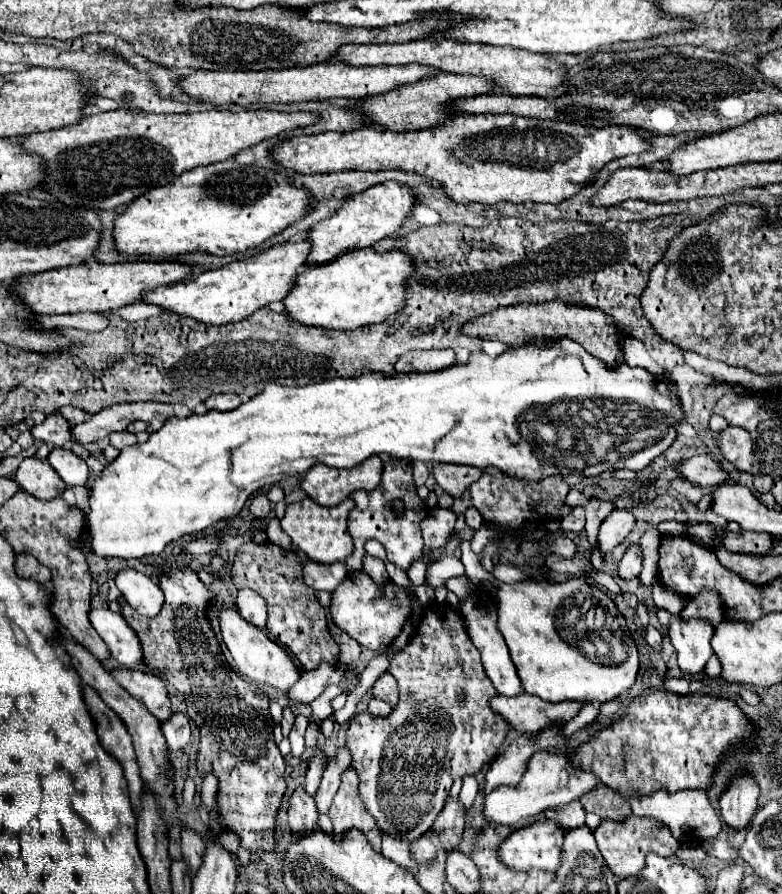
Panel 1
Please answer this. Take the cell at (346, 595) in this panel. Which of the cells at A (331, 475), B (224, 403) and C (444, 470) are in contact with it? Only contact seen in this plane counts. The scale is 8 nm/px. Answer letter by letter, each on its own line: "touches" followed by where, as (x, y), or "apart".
A: apart
B: apart
C: apart

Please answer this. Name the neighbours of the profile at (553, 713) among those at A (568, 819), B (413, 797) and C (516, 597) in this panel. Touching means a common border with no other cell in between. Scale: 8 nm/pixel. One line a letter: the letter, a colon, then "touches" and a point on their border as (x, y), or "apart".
A: apart
B: touches (499, 714)
C: touches (550, 701)

